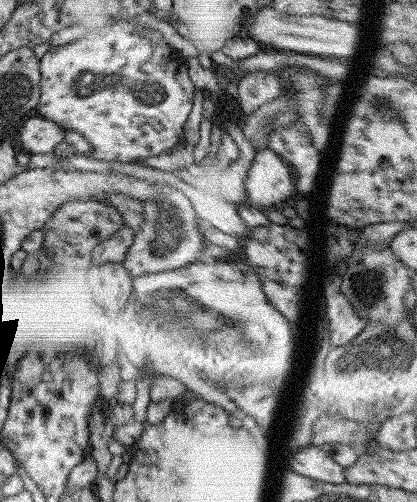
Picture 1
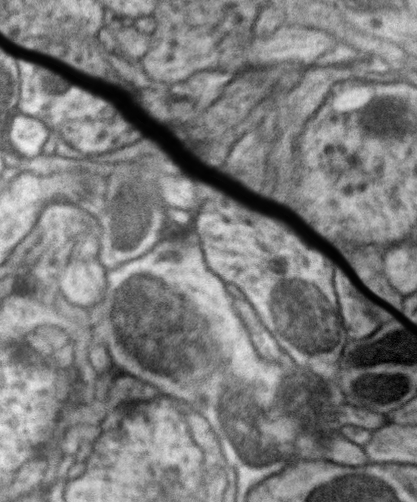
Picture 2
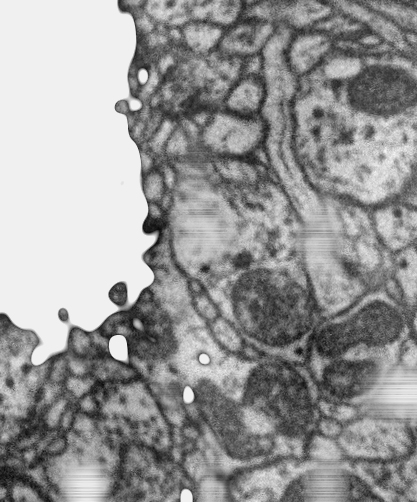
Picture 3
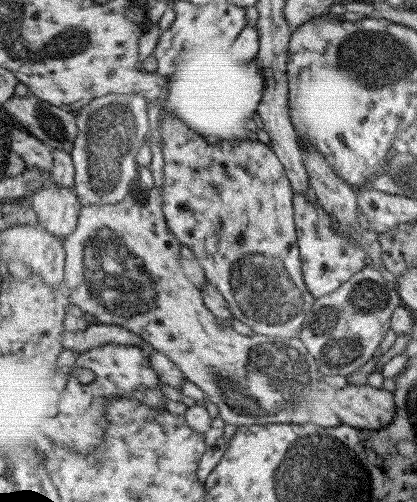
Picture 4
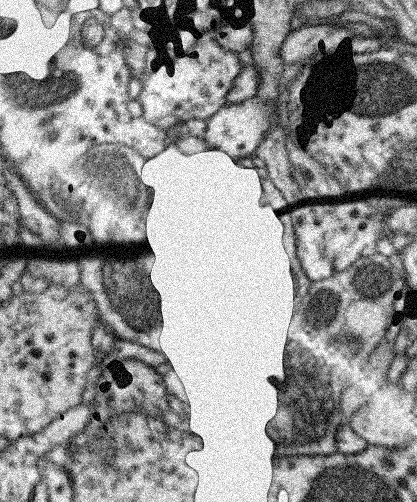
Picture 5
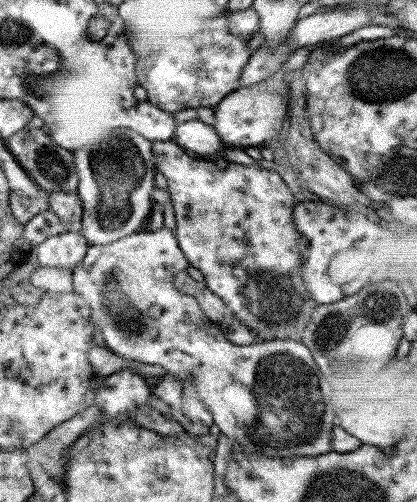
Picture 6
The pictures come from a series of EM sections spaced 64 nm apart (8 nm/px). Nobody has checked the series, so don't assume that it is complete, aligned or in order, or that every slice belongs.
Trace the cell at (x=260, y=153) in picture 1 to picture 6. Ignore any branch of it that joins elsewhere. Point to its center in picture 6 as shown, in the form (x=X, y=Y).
(x=251, y=116)

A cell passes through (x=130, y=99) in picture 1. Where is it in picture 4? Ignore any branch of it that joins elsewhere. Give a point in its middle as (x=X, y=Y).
(x=33, y=23)

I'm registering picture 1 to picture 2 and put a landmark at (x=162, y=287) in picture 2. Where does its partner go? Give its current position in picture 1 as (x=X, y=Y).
(x=200, y=309)

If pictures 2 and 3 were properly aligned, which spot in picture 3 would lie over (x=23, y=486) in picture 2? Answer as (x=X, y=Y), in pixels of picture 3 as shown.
(x=6, y=461)

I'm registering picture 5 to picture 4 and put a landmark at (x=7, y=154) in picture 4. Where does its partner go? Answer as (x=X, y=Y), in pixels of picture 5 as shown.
(x=22, y=236)

